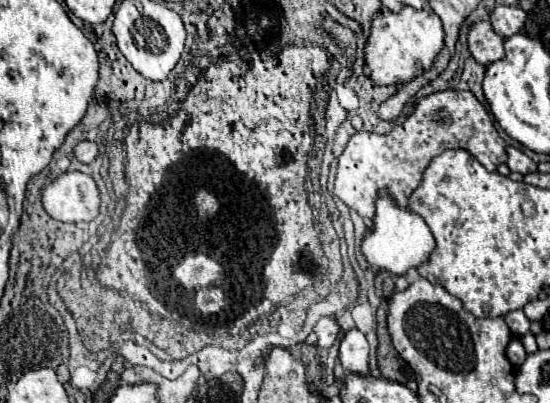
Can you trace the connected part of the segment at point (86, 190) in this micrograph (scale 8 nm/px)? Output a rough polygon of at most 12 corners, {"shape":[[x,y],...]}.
{"shape":[[70,171],[42,193],[52,219],[90,221],[98,215],[98,187]]}

